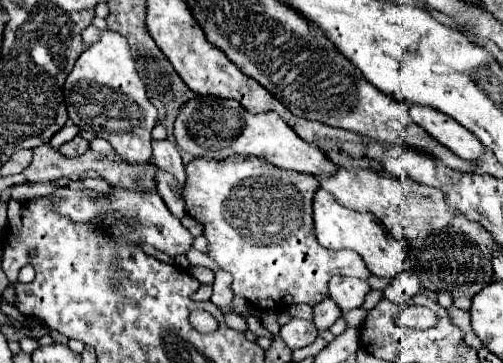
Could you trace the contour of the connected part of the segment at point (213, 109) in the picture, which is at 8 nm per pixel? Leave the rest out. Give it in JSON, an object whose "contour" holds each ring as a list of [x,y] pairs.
{"contour":[[[196,96],[180,108],[174,124],[176,144],[194,156],[224,160],[234,154],[258,156],[270,164],[300,174],[310,174],[322,178],[322,174],[334,174],[336,164],[332,164],[318,146],[304,142],[276,112],[250,114],[236,100],[222,100],[212,96]]]}

